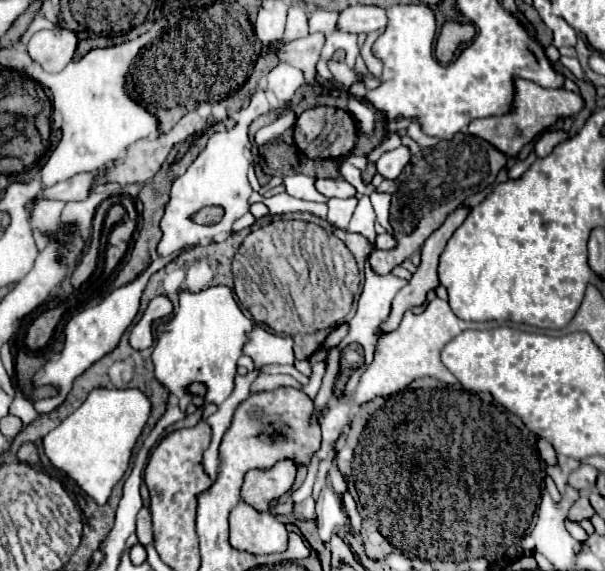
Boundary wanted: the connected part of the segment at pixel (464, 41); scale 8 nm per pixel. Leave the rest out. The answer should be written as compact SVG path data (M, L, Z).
M447 23L437 39L437 47L435 47L435 55L441 63L451 63L455 59L455 55L469 45L469 41L473 39L475 29L467 23Z

